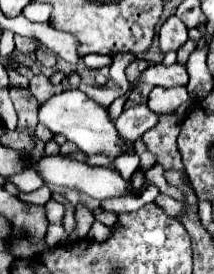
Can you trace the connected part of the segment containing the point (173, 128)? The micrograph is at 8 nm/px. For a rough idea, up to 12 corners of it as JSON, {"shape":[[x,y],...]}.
{"shape":[[159,116],[143,134],[149,152],[165,170],[181,170],[177,136],[181,118]]}

